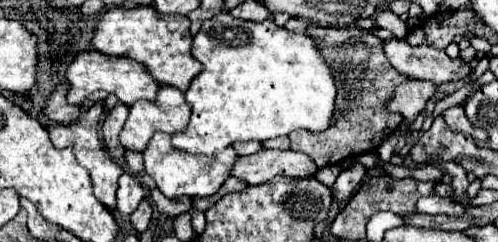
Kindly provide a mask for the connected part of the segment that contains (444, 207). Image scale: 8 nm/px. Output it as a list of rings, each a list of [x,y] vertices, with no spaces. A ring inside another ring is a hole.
[[[436,194],[421,197],[416,204],[417,212],[422,214],[437,215],[447,214],[449,216],[462,216],[465,207],[451,198],[443,198]]]

